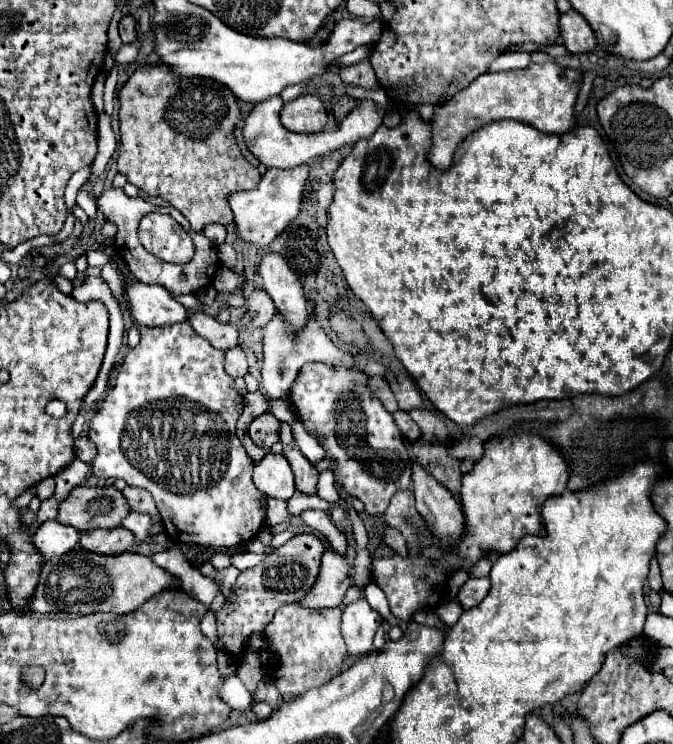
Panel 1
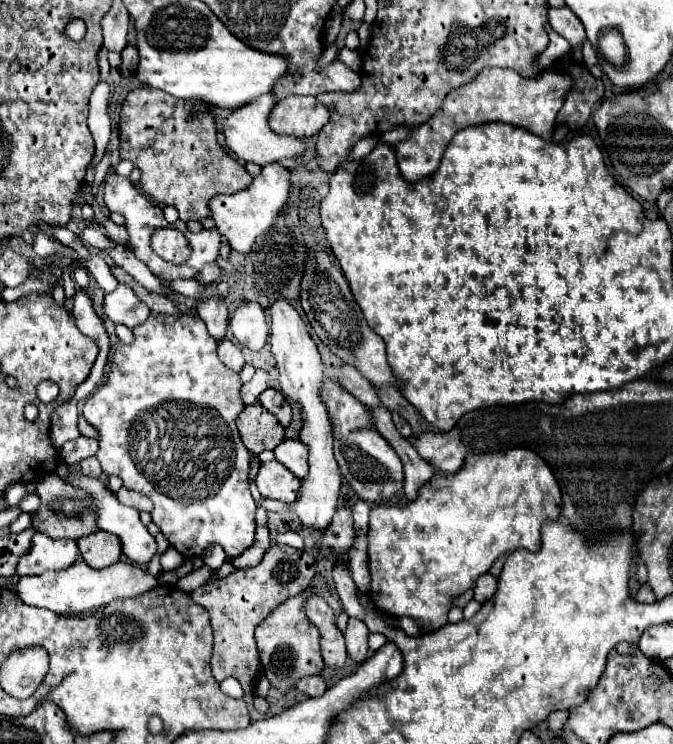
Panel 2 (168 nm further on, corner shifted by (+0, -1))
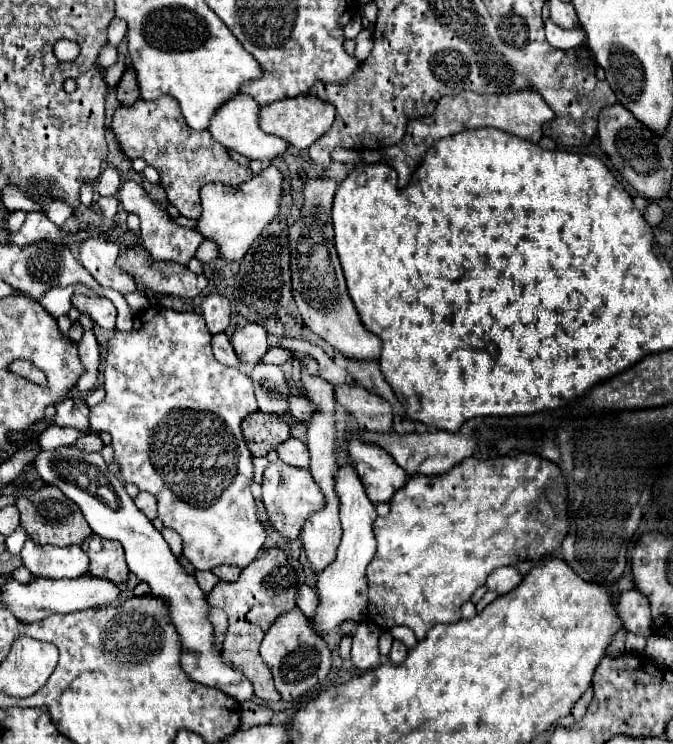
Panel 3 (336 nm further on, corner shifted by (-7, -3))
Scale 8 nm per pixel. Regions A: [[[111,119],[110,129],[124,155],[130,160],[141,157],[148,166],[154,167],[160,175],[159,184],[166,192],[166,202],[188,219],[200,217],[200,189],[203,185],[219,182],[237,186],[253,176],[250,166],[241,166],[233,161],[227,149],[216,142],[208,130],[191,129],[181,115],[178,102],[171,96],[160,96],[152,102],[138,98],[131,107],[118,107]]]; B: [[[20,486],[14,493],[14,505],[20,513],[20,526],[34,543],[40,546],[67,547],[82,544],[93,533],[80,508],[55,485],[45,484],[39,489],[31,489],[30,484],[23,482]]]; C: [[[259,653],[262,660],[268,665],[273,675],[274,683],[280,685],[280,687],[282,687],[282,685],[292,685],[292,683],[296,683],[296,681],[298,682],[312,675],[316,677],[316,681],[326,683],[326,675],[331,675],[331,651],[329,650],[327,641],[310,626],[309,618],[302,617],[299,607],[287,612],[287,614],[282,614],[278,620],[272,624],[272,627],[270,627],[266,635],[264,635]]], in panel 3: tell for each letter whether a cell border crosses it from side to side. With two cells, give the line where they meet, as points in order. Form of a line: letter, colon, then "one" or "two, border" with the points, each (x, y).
A: one
B: one
C: one

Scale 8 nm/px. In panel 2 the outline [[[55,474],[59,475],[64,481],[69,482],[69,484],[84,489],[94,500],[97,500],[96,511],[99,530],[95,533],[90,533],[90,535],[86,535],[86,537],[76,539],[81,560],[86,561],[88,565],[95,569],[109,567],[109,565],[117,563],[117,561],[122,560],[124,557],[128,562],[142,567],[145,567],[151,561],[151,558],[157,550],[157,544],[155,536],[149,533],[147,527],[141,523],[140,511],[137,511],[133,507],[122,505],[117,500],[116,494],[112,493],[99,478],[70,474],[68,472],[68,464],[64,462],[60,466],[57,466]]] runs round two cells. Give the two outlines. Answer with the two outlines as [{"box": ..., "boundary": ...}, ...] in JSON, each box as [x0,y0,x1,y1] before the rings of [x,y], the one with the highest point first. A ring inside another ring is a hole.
[{"box":[55,462,157,567],"boundary":[[[62,462],[60,466],[57,466],[55,474],[59,475],[64,481],[69,482],[69,484],[84,489],[94,500],[97,500],[97,526],[99,530],[114,533],[121,539],[123,557],[125,557],[128,562],[145,567],[146,564],[151,561],[151,558],[157,550],[157,544],[155,536],[149,533],[147,527],[141,523],[139,516],[140,511],[137,511],[137,509],[133,507],[122,505],[122,503],[117,500],[116,494],[112,493],[99,478],[70,474],[70,472],[68,472],[68,464],[64,462]]]},{"box":[76,530,124,569],"boundary":[[[97,530],[76,539],[76,542],[81,560],[95,569],[104,569],[124,558],[121,539],[114,533]]]}]

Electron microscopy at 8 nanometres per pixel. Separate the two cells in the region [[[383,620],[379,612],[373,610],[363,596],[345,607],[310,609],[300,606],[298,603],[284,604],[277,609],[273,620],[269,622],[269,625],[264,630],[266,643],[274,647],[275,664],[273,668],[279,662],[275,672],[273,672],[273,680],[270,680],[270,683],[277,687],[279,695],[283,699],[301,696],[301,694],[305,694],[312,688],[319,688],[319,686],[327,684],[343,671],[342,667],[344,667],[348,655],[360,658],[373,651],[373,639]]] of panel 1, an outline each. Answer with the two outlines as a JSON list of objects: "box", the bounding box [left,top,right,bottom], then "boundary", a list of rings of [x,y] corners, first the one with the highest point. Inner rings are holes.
[{"box":[340,596,383,658],"boundary":[[[363,596],[342,607],[340,629],[348,655],[360,658],[372,652],[374,636],[383,620]]]},{"box":[264,603,348,698],"boundary":[[[298,603],[284,604],[264,630],[268,645],[274,647],[273,680],[281,698],[301,696],[312,688],[327,684],[343,671],[348,650],[341,633],[342,607],[310,609]]]}]

